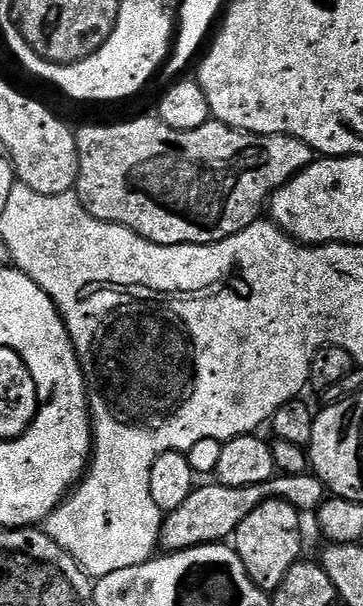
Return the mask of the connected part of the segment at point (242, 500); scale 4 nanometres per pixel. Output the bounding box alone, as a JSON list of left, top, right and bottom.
[159,472,326,551]

